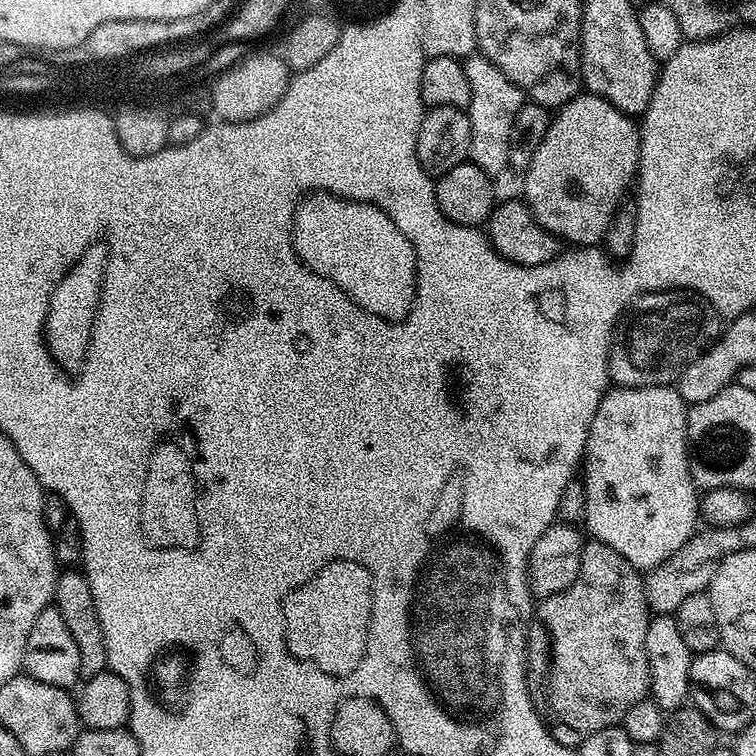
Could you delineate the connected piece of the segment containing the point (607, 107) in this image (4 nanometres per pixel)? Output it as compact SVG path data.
M581 94L575 96L570 102L566 102L562 107L555 109L554 115L548 121L548 129L546 130L546 138L542 138L542 146L538 146L538 150L534 150L534 158L530 162L530 166L523 173L524 176L524 193L523 199L526 201L532 217L550 234L554 234L557 240L567 242L572 246L596 246L601 243L606 234L606 230L610 226L610 222L614 218L614 214L618 210L618 206L629 195L628 187L633 187L634 181L640 170L640 129L637 121L626 115L622 110L618 110L610 102L606 102L601 96L591 94Z

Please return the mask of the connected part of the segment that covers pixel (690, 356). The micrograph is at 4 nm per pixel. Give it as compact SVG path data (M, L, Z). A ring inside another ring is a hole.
M687 290L645 292L633 299L613 335L608 379L621 388L671 385L684 367L716 343L721 332L721 317L705 296Z

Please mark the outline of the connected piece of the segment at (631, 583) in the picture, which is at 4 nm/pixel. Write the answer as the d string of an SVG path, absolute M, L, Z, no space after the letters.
M589 539L582 550L578 578L566 590L543 597L528 625L528 689L536 712L559 744L579 746L590 734L619 725L634 702L649 695L650 662L646 658L646 630L650 619L644 576L618 550Z

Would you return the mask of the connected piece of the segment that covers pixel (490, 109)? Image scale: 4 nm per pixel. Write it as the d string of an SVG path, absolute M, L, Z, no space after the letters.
M472 54L463 61L466 78L470 78L470 102L466 109L470 118L470 150L468 160L477 164L485 174L499 178L503 172L509 171L508 155L510 154L510 134L514 130L514 122L518 118L518 110L526 102L524 92L494 61L482 54Z

